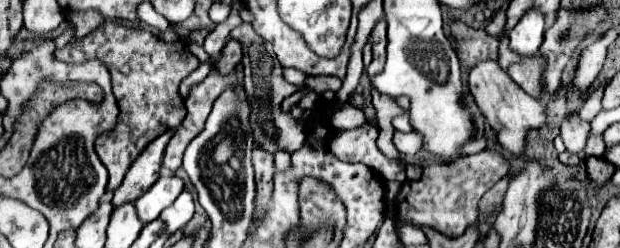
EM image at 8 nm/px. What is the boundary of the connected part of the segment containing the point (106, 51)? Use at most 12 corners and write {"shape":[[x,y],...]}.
{"shape":[[103,23],[57,61],[109,67],[119,117],[95,149],[111,197],[145,145],[183,121],[199,59]]}

